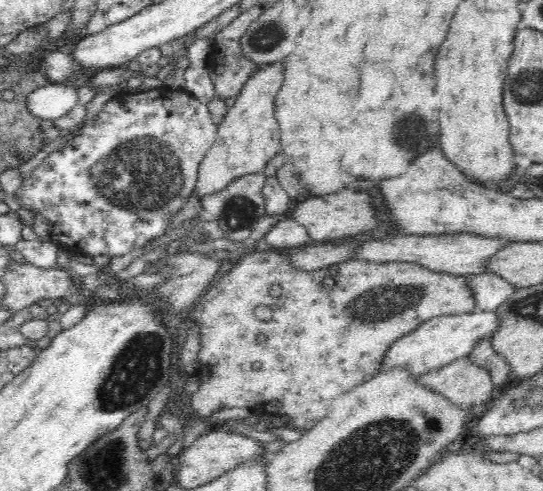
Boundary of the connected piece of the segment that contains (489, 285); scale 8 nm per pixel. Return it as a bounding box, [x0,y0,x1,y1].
[466,272,517,311]

